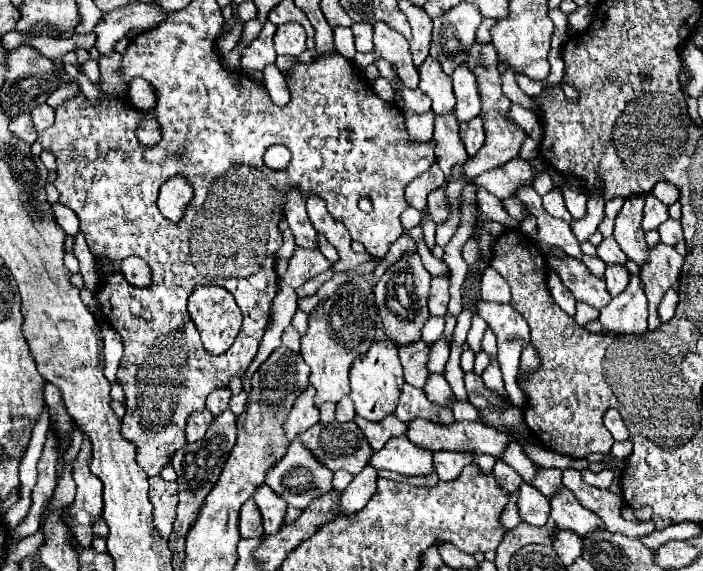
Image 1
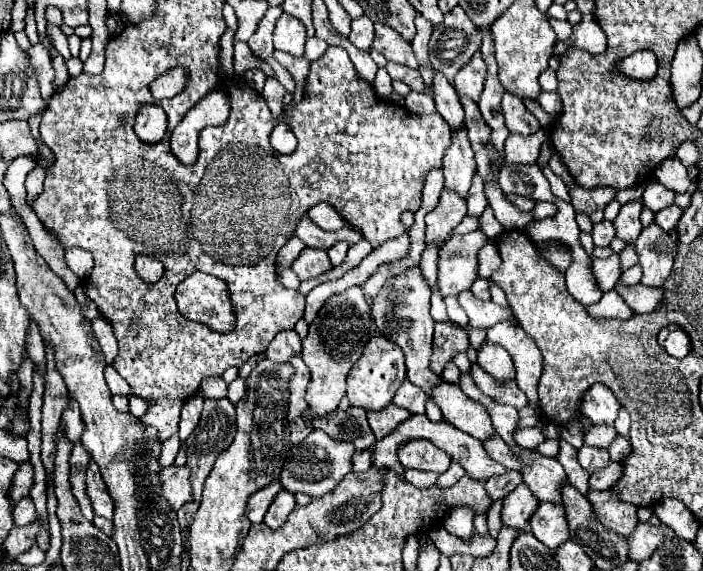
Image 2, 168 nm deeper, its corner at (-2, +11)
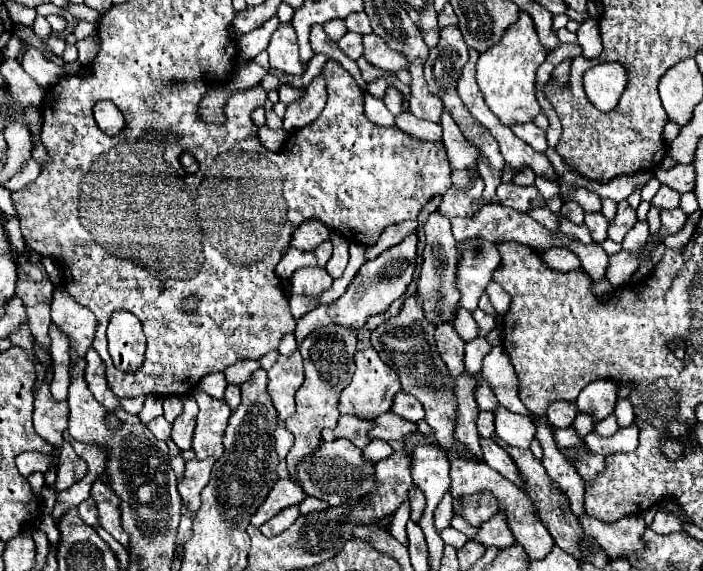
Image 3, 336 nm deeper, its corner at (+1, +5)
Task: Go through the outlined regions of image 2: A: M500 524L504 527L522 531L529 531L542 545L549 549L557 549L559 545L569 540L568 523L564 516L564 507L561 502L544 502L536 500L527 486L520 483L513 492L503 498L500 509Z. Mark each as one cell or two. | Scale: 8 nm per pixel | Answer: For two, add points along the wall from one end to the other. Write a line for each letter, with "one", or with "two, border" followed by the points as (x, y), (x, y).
A: two, border (539, 501), (527, 519), (528, 530)

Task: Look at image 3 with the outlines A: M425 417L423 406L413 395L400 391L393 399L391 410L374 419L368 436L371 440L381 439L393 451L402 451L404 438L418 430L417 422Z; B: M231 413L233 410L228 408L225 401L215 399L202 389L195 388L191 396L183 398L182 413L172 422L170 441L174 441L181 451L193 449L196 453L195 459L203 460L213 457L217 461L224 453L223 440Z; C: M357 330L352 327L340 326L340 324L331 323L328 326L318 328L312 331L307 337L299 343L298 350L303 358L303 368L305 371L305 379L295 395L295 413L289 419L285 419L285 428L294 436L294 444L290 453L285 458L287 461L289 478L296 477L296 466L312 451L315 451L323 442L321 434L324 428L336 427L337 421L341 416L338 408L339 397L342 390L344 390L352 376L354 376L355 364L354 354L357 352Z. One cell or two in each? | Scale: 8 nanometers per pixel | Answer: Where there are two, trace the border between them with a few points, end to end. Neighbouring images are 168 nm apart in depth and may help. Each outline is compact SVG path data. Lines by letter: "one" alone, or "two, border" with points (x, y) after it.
A: two, border (391, 410), (404, 418), (416, 423)
B: two, border (192, 394), (197, 409), (191, 447)
C: one

